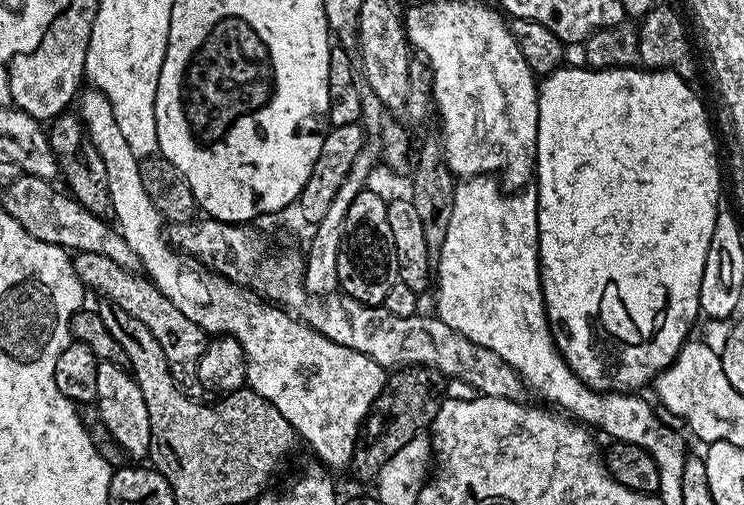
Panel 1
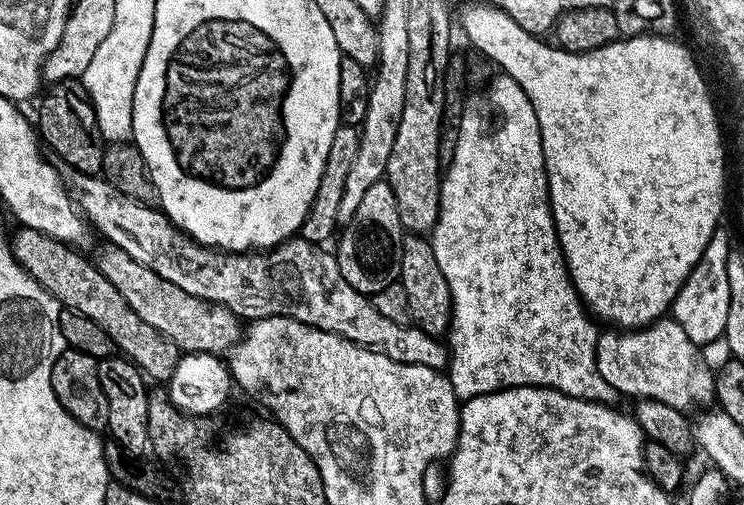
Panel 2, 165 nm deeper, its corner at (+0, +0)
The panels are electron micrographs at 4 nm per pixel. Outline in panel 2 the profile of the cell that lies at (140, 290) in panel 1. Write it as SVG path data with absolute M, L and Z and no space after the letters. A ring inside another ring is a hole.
M20 226L15 230L17 232L13 231L10 236L14 258L28 271L29 276L34 277L42 287L48 290L61 306L69 312L81 312L86 318L90 318L90 322L98 322L98 326L102 326L102 330L106 330L106 334L110 334L116 352L131 360L149 381L167 382L172 377L174 366L182 355L180 349L175 348L171 340L158 334L158 330L154 330L154 326L146 326L146 322L142 322L142 318L138 318L138 314L134 314L134 310L130 310L130 306L126 306L126 298L122 298L122 294L118 294L118 290L114 290L114 285L96 269L95 263L89 257L87 260L80 250L73 250L69 245L63 244L61 240L50 238L33 228Z

